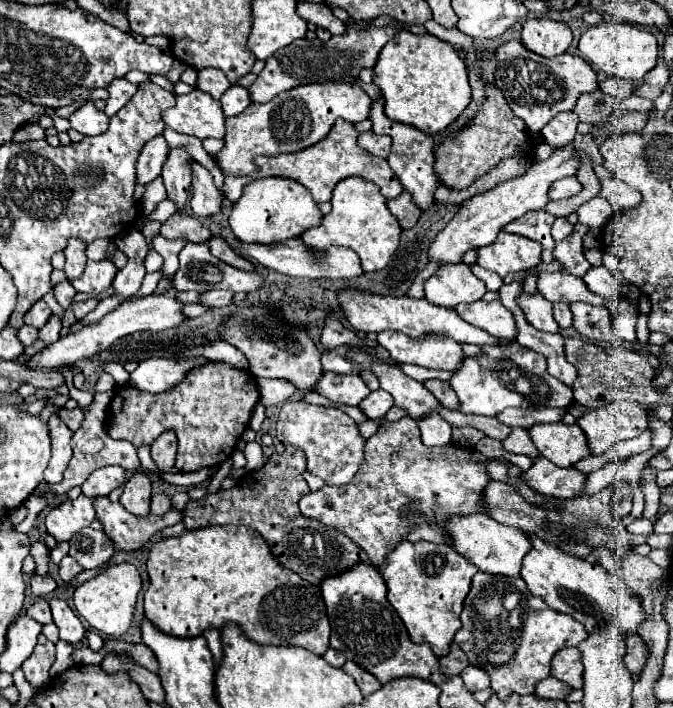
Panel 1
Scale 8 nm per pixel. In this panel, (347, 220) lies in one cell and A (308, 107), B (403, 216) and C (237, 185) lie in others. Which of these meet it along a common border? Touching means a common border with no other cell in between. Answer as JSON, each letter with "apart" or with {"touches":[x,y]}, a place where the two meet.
{"A":"apart","B":{"touches":[393,215]},"C":{"touches":[364,179]}}

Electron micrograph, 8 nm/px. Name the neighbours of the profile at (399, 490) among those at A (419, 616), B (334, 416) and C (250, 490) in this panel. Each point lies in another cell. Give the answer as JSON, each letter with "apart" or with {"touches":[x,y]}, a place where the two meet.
{"A":{"touches":[413,542]},"B":{"touches":[356,470]},"C":{"touches":[333,526]}}

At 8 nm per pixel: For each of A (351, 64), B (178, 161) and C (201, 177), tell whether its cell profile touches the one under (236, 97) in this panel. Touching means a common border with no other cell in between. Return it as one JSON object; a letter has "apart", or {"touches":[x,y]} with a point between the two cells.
{"A":{"touches":[248,96]},"B":"apart","C":"apart"}

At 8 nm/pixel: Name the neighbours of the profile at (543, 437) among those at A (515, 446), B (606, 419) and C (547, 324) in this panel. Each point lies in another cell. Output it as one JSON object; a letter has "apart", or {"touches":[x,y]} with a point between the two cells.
{"A":{"touches":[532,442]},"B":{"touches":[586,437]},"C":"apart"}

